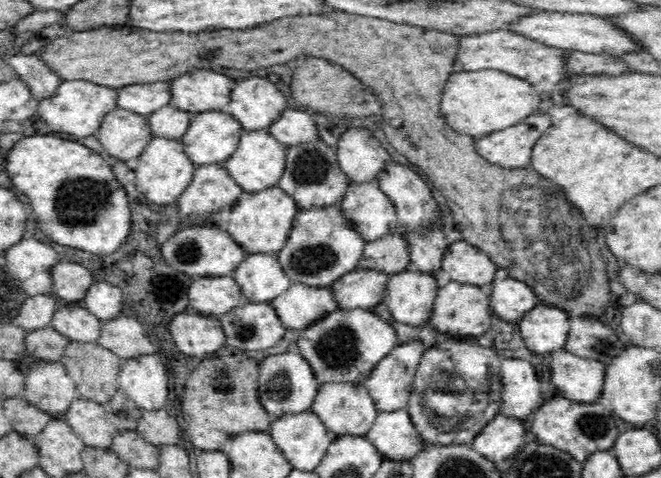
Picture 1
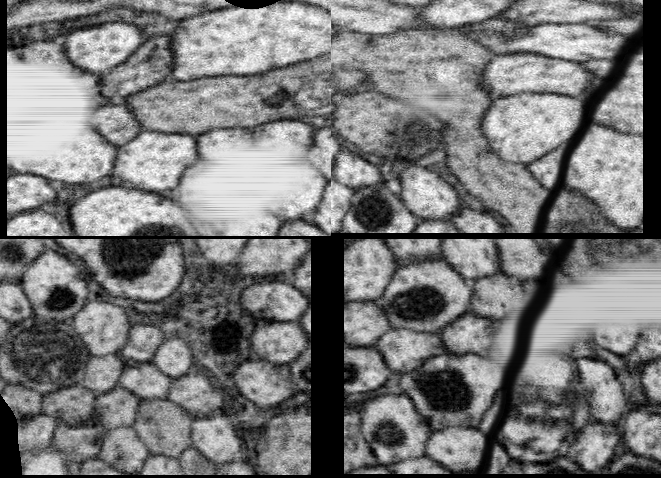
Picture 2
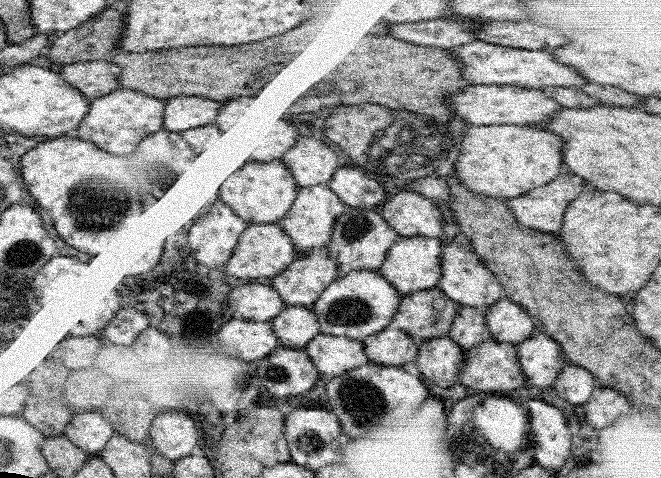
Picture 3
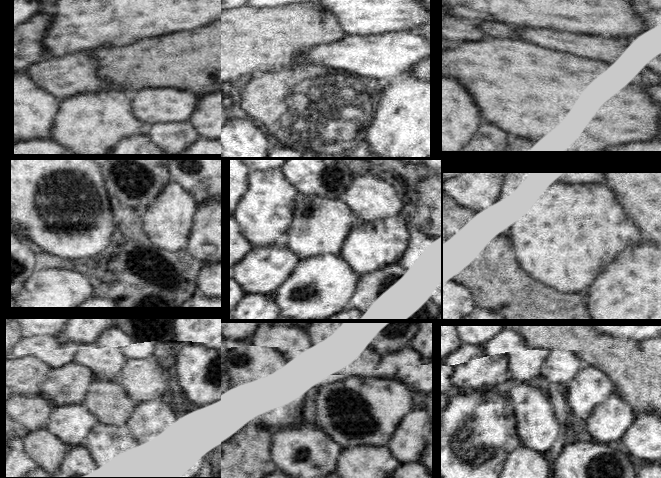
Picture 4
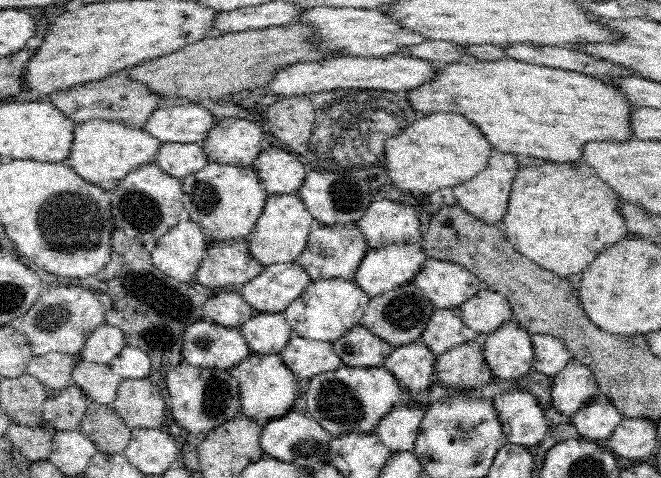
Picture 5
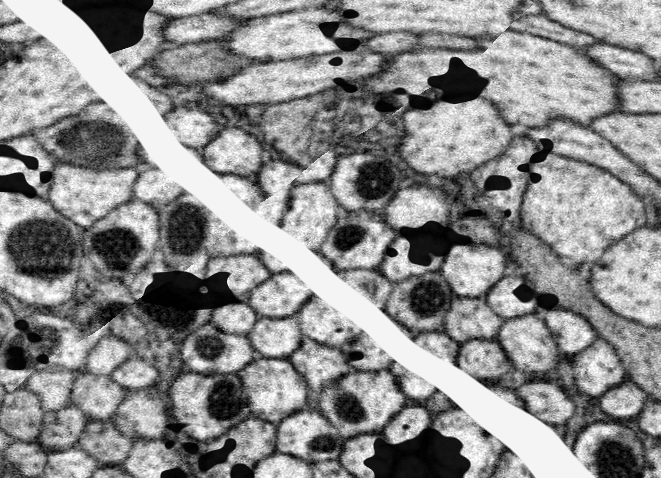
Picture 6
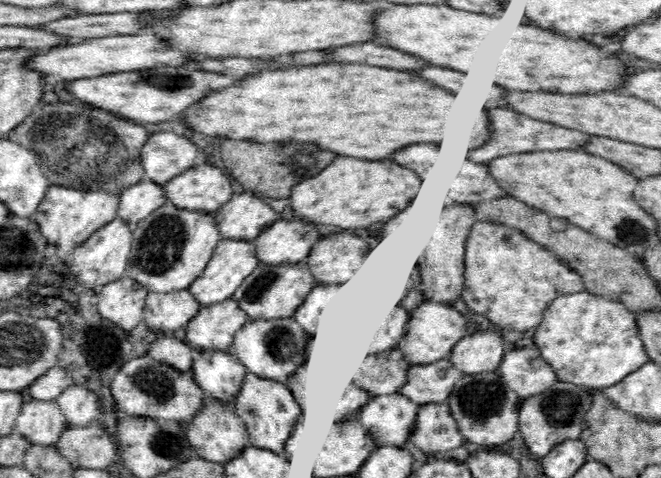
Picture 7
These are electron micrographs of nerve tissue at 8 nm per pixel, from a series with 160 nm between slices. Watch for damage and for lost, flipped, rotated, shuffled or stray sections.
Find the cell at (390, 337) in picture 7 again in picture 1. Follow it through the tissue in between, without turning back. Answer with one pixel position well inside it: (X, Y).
(373, 213)

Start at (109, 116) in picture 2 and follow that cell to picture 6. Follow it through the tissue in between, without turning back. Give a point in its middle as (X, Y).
(104, 134)

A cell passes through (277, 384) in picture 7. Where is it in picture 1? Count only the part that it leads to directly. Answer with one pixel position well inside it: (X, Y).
(302, 305)

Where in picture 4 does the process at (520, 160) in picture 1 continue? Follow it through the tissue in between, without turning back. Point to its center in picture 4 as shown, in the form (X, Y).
(479, 189)

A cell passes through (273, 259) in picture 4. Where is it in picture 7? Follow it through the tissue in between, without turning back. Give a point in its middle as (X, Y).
(213, 327)

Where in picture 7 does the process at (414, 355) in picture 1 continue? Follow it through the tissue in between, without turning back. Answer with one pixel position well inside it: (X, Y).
(385, 472)

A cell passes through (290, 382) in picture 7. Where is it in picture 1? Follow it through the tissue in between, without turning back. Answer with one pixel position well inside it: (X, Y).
(359, 289)

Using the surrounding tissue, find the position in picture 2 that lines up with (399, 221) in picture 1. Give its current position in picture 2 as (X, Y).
(500, 248)

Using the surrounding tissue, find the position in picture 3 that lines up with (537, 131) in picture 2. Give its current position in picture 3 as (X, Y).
(531, 161)

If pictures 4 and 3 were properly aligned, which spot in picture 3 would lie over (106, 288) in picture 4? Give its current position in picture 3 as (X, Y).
(145, 309)

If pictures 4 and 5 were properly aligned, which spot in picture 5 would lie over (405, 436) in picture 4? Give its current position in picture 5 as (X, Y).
(395, 419)

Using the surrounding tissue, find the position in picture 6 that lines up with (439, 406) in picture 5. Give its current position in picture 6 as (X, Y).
(443, 405)

